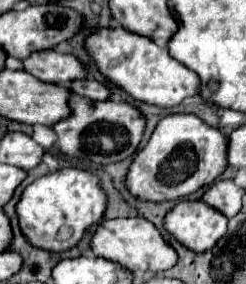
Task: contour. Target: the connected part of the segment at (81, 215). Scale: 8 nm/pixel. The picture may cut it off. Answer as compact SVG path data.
M64 167L56 173L36 179L32 185L24 189L16 205L20 231L30 241L30 245L56 253L74 247L84 235L84 231L92 223L100 221L104 209L106 209L106 195L100 189L98 177L74 167Z

